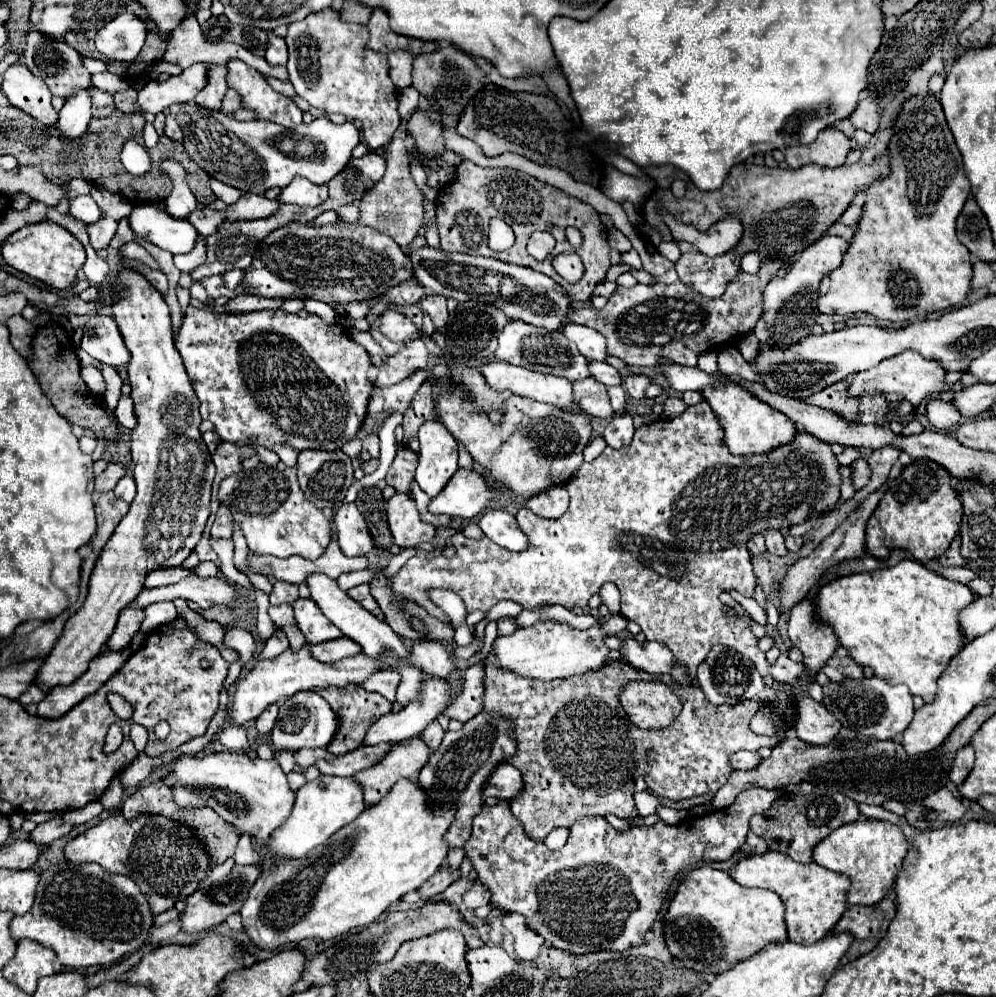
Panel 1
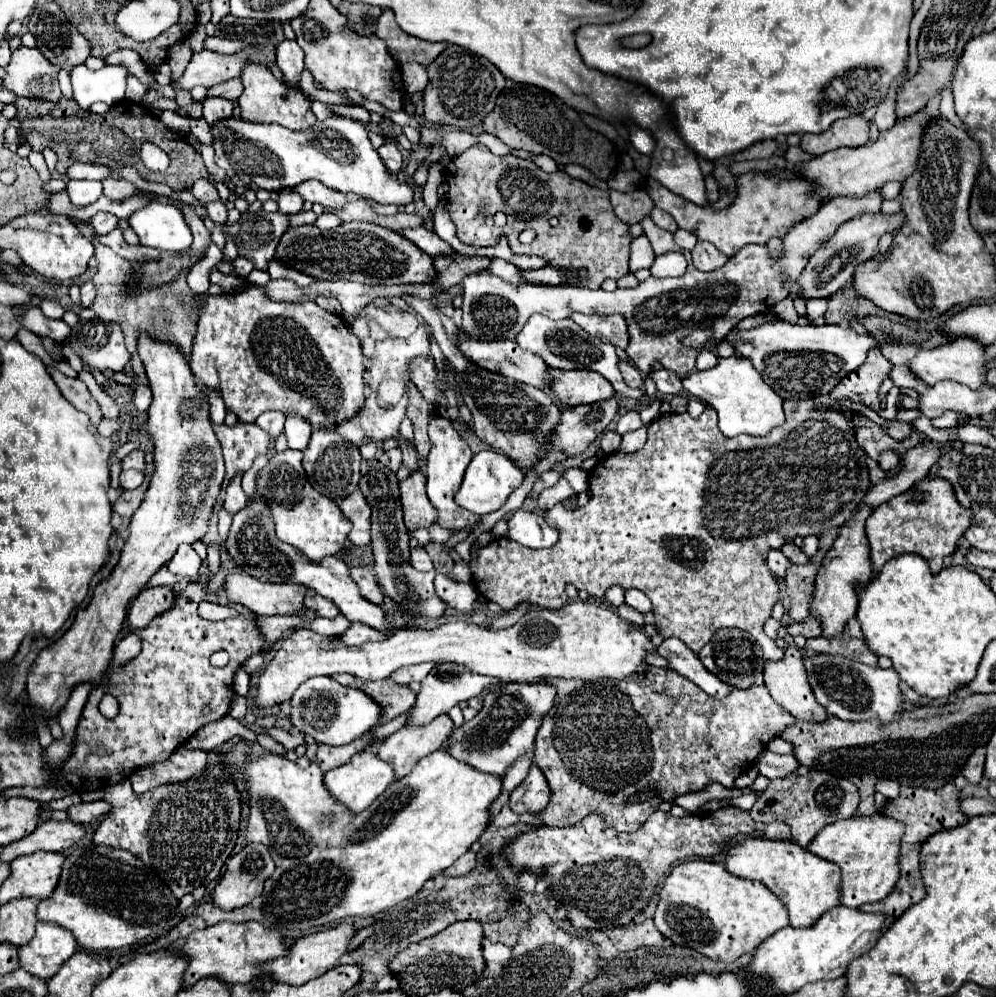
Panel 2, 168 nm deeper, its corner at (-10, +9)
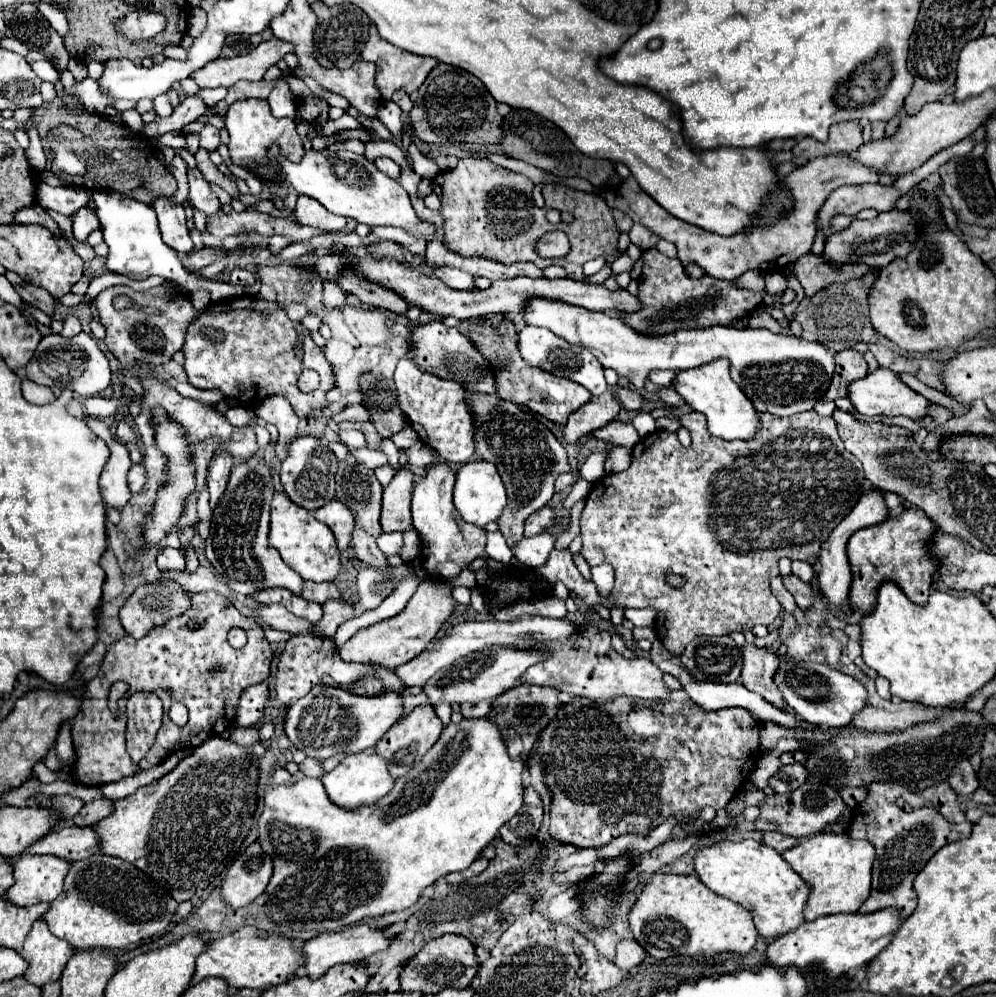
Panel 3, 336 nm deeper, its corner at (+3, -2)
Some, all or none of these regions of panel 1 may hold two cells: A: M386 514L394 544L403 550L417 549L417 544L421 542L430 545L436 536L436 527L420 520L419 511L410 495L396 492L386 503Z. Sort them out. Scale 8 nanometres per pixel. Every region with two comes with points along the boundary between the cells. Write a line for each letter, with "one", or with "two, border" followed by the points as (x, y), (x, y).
A: one

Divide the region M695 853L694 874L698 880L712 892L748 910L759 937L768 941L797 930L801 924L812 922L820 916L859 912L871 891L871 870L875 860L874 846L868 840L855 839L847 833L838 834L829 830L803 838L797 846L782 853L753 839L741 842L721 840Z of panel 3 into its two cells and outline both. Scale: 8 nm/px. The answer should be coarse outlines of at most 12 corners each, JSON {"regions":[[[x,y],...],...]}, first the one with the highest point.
{"regions":[[[825,830],[781,855],[810,887],[805,922],[859,912],[868,840]],[[753,839],[695,852],[694,874],[768,941],[804,921],[810,887]]]}

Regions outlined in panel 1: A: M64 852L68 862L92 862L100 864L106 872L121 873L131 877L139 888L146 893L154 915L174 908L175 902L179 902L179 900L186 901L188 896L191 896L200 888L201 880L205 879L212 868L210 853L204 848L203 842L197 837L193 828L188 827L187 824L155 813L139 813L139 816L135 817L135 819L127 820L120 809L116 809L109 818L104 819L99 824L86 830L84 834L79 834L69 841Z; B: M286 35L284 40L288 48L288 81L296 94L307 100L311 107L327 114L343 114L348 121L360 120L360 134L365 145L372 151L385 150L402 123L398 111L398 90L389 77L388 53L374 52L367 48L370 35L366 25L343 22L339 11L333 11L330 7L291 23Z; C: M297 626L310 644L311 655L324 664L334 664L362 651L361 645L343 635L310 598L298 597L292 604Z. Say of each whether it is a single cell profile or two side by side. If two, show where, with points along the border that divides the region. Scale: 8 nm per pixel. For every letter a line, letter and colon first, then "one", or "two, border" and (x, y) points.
A: one
B: one
C: two, border (343, 635), (326, 639), (310, 645)

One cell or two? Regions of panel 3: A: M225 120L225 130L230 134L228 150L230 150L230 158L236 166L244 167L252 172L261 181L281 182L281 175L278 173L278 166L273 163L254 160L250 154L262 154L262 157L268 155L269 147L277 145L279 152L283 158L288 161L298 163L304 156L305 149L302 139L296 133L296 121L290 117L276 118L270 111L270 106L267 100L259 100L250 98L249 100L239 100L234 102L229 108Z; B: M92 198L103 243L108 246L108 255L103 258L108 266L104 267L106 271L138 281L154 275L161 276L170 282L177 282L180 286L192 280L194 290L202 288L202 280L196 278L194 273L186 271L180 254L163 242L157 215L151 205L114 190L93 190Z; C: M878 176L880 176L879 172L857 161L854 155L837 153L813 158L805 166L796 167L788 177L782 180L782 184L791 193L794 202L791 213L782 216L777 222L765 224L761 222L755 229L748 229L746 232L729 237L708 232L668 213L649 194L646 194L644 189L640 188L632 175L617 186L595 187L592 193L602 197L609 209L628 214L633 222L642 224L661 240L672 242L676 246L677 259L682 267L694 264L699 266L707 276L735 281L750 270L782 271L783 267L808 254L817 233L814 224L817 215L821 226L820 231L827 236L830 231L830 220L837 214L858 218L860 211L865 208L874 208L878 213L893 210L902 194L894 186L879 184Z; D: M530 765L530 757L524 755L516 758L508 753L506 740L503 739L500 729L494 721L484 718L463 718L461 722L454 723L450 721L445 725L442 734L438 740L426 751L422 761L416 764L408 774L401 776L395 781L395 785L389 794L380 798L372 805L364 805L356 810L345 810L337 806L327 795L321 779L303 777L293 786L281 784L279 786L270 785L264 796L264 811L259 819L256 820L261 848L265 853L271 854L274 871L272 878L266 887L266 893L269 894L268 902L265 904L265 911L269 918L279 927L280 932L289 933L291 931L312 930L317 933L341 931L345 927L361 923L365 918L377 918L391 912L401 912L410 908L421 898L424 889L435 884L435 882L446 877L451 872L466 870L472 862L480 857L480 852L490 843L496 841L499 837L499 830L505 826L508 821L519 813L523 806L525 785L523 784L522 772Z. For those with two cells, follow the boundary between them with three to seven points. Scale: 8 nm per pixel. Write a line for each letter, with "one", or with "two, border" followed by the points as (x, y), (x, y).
A: one
B: one
C: two, border (877, 183), (865, 182), (837, 187), (823, 201), (818, 215)
D: one

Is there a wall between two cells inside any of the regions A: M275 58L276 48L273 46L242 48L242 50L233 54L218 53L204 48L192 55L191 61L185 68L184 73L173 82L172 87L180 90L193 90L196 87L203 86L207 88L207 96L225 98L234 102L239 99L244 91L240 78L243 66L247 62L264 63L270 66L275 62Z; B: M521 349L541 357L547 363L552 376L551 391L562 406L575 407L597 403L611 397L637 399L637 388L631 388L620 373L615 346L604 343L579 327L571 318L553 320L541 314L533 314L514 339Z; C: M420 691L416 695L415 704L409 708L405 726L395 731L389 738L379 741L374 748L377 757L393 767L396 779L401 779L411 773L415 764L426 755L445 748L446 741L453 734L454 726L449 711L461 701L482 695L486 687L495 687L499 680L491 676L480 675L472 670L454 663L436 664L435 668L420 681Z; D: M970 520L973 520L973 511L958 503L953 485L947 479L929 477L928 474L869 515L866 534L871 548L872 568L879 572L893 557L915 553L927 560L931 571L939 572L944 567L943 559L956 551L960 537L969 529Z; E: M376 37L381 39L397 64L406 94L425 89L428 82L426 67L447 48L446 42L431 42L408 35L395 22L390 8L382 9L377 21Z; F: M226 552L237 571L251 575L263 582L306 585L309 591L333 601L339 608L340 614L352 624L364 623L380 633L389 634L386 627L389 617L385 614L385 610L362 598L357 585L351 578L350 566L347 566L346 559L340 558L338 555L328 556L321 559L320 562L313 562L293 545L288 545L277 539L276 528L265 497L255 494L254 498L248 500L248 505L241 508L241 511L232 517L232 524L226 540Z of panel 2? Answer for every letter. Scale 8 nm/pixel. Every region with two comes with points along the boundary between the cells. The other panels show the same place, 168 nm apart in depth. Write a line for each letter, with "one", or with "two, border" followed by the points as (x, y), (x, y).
A: two, border (239, 78), (229, 78), (207, 88)
B: two, border (550, 368), (594, 370), (611, 385), (616, 395)
C: two, border (446, 714), (441, 713), (425, 724), (405, 726)
D: one
E: two, border (400, 64), (415, 61), (425, 68)
F: one

